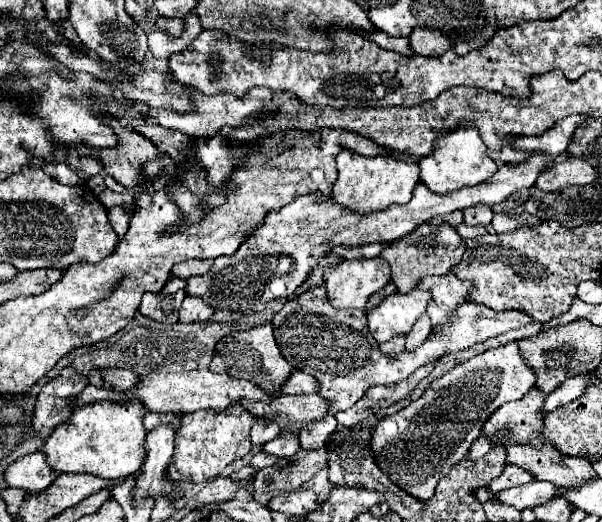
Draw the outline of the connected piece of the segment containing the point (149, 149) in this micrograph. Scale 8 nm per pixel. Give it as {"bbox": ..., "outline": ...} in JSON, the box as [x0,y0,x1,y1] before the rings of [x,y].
{"bbox":[79,114,159,192],"outline":[[[101,114],[101,120],[105,120],[105,124],[109,124],[113,128],[113,132],[117,132],[117,138],[121,140],[121,144],[117,144],[117,148],[85,148],[85,144],[81,144],[79,154],[83,156],[93,156],[97,160],[101,160],[105,172],[109,176],[113,176],[119,184],[123,184],[125,188],[129,188],[131,192],[139,192],[139,178],[141,178],[141,168],[147,160],[153,160],[159,156],[159,150],[155,144],[151,144],[145,136],[141,136],[139,132],[135,132],[133,128],[125,128],[121,126],[121,122],[117,118],[109,118],[105,114]]]}

